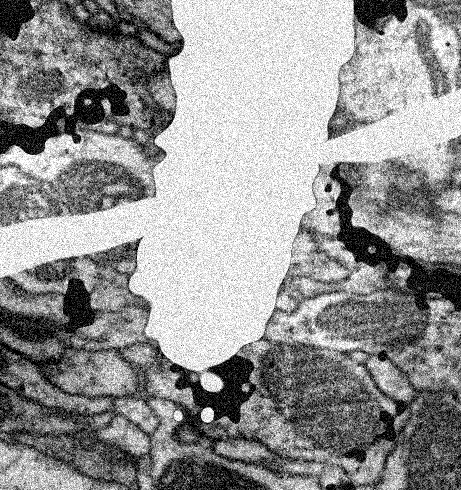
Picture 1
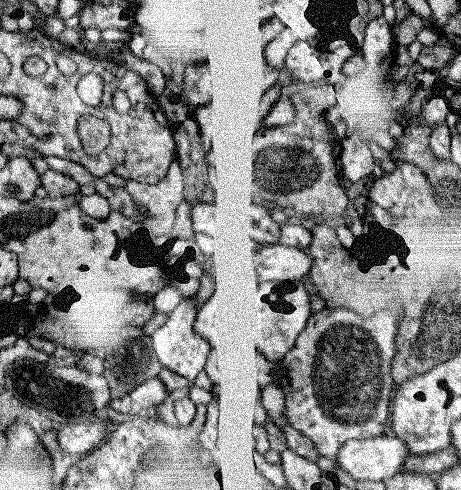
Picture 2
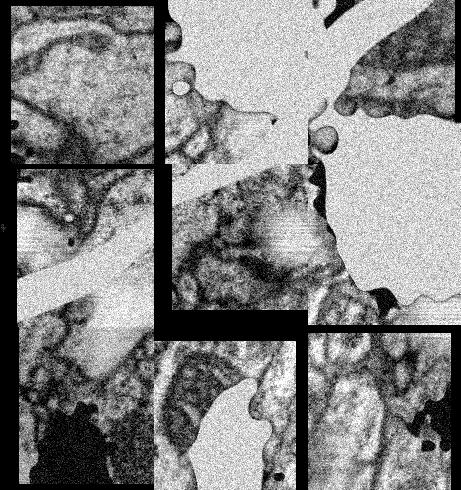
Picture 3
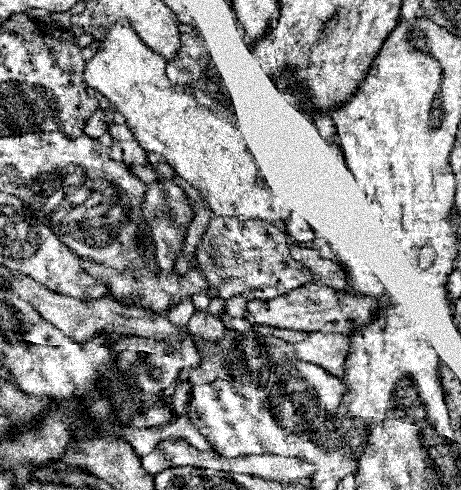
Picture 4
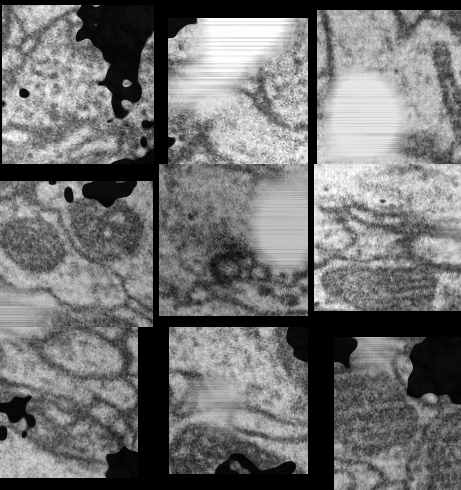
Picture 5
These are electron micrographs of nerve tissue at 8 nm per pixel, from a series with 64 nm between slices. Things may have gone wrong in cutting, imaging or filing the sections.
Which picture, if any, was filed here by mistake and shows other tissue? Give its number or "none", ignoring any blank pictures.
2

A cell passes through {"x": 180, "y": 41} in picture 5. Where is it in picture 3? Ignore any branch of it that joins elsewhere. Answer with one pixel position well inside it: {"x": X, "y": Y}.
{"x": 39, "y": 327}

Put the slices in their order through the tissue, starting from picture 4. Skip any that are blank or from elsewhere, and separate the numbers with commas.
4, 3, 1, 5

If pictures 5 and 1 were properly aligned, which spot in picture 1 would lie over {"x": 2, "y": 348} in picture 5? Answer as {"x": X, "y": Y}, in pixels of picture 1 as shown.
{"x": 24, "y": 376}

